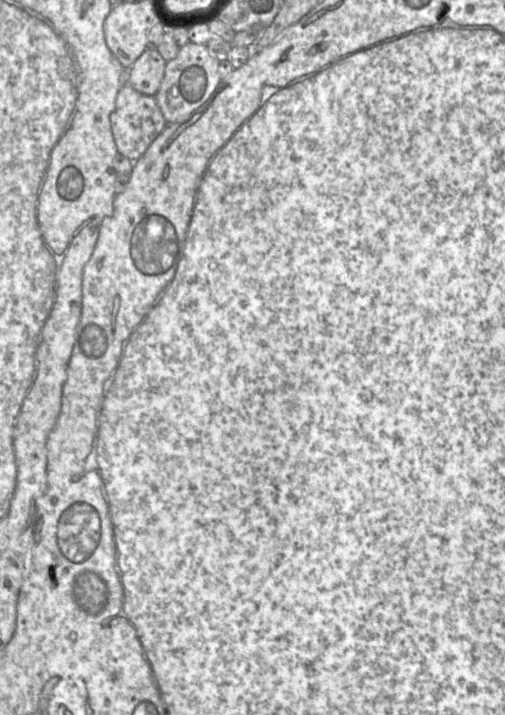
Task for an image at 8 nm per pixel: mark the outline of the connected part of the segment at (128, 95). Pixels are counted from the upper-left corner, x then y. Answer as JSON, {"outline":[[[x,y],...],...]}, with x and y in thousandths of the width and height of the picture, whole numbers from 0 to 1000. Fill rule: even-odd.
{"outline":[[[253,116],[238,120],[228,151],[218,161],[218,173],[232,214],[265,227],[285,215],[295,203],[331,176],[307,136],[275,130]]]}

